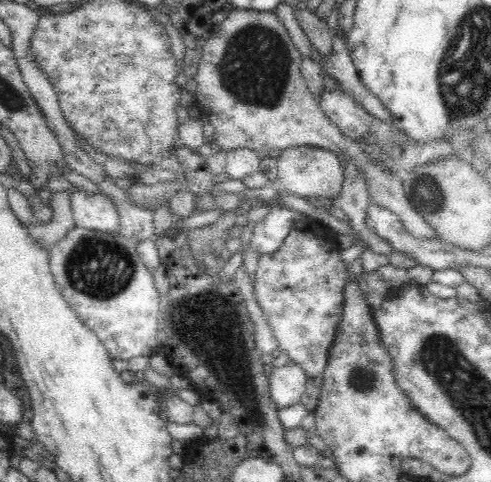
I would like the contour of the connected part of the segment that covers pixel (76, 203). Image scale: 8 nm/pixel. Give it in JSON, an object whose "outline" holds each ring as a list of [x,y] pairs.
{"outline":[[[67,189],[75,223],[102,232],[120,232],[118,211],[112,199],[104,193],[90,194],[84,189]]]}

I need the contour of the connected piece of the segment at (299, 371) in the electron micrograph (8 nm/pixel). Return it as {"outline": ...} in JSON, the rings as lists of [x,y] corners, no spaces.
{"outline":[[[292,362],[285,366],[273,367],[268,376],[270,397],[277,408],[300,403],[307,383],[304,369]]]}

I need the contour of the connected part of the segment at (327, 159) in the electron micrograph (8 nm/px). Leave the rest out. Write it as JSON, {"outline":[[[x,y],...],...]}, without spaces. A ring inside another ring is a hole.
{"outline":[[[308,145],[290,146],[275,159],[278,171],[276,183],[282,190],[303,198],[312,198],[312,196],[338,197],[342,168],[338,156],[332,151]]]}

